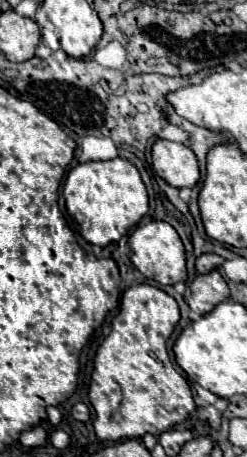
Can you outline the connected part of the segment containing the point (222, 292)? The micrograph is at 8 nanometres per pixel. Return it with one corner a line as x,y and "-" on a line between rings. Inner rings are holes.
213,270
209,274
197,276
191,286
189,286
189,296
187,296
187,304
193,312
197,314
207,314
211,312
219,302
229,300
229,286
223,280
223,276

